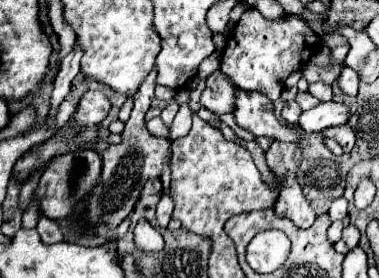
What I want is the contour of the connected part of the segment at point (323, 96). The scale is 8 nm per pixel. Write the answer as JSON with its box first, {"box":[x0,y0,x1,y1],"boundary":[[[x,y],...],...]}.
{"box":[308,81,332,101],"boundary":[[[322,81],[310,83],[310,85],[308,85],[308,91],[310,91],[314,97],[318,97],[320,101],[330,101],[330,99],[332,99],[332,87],[326,85],[326,83],[322,83]]]}

